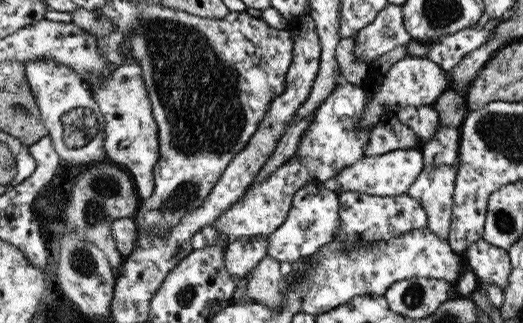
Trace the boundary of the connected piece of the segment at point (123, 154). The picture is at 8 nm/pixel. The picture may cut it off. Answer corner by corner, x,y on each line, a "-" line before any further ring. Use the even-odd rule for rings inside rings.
129,60
111,72
111,80
91,89
99,103
100,114
105,118
104,148
108,159
131,171
141,198
149,198
156,188
153,172
160,158
160,127
152,113
151,96
145,86
141,66

